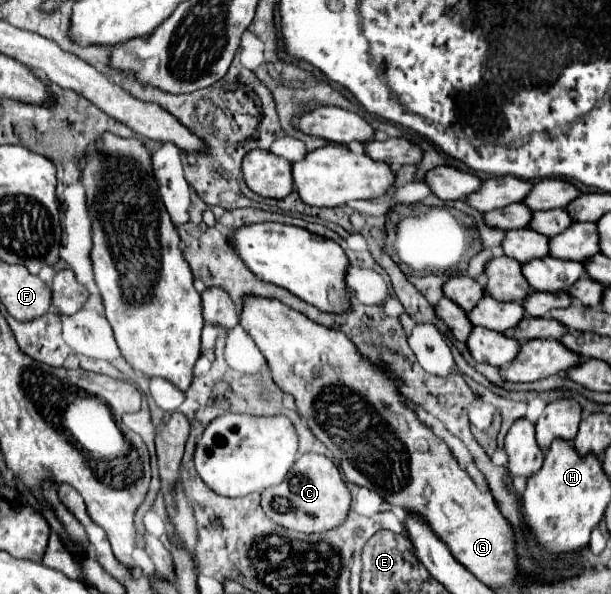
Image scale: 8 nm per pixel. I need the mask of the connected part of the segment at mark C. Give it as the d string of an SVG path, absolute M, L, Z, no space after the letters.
M304 453L286 479L262 491L262 509L270 519L286 529L302 533L322 533L344 523L350 511L350 489L342 481L338 467L326 455Z

